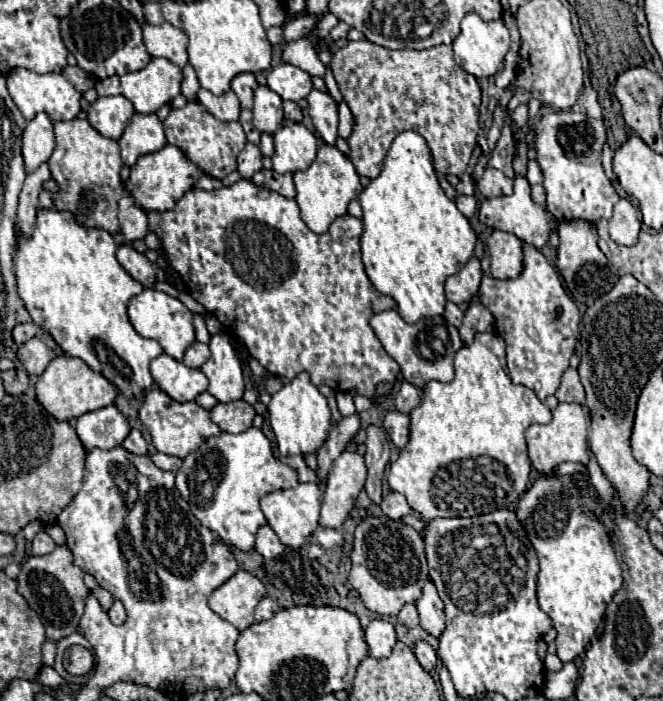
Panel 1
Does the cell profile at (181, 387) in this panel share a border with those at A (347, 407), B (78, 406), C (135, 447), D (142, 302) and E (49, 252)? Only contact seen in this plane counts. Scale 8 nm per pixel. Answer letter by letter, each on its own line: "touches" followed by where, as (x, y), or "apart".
A: apart
B: apart
C: apart
D: touches (172, 357)
E: touches (149, 367)

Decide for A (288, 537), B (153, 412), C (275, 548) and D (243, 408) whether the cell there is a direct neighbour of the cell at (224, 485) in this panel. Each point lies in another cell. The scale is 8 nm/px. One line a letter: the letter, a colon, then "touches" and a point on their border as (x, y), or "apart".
A: touches (268, 493)
B: touches (201, 444)
C: touches (255, 534)
D: touches (236, 433)

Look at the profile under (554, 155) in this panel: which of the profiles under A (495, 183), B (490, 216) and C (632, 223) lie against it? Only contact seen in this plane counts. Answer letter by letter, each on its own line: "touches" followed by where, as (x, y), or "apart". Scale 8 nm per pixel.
A: apart
B: touches (552, 214)
C: touches (612, 208)

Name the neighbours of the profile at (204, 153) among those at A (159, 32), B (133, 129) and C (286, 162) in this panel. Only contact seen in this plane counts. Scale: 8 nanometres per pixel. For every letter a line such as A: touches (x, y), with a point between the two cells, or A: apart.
A: apart
B: touches (164, 132)
C: apart

